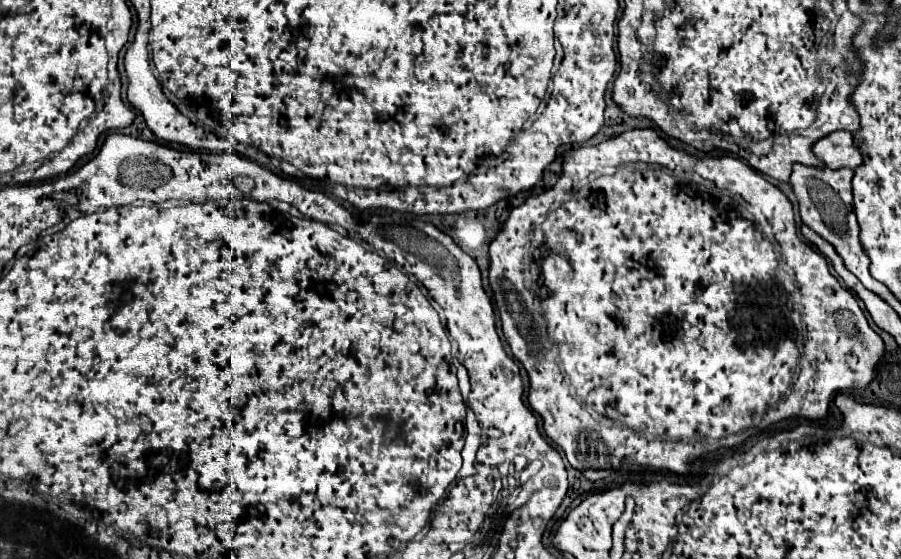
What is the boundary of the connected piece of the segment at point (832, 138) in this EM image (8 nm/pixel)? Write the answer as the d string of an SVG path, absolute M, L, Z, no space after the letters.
M845 130L831 132L825 138L819 138L813 144L813 154L827 166L827 168L855 168L861 162L859 150L855 150L853 134Z

